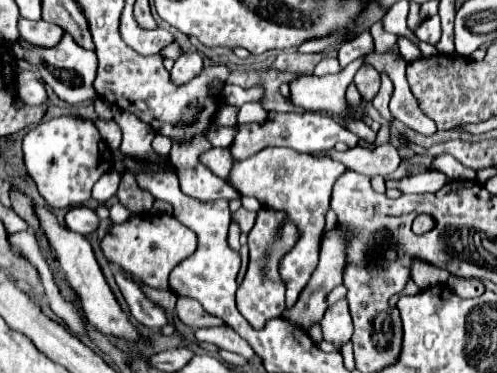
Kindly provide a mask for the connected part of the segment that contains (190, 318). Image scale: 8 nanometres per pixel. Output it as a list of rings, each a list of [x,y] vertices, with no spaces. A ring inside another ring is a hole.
[[[177,297],[177,307],[175,307],[175,311],[177,311],[177,317],[179,317],[185,325],[189,325],[189,327],[193,327],[193,329],[213,327],[213,325],[221,325],[221,323],[223,323],[219,317],[209,315],[209,313],[199,305],[199,301],[189,299],[189,297]]]

